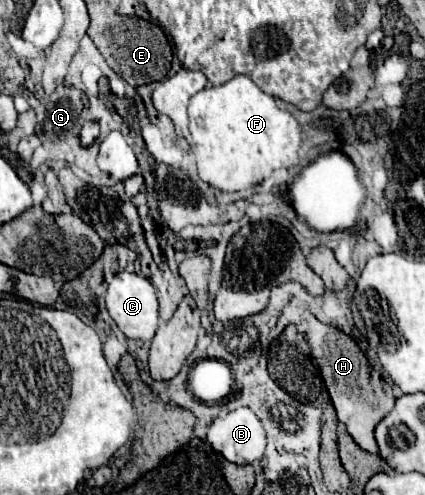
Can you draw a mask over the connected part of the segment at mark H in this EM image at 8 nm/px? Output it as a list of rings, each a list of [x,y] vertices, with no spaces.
[[[307,314],[307,340],[311,346],[311,354],[319,364],[321,376],[325,380],[325,386],[329,390],[331,402],[337,410],[337,418],[339,422],[343,422],[351,434],[351,438],[367,452],[377,454],[377,442],[375,442],[375,426],[379,424],[379,420],[383,420],[383,416],[387,416],[389,410],[383,408],[375,408],[377,400],[375,400],[375,392],[371,388],[371,370],[369,370],[369,362],[363,354],[363,350],[357,346],[357,342],[347,336],[343,330],[335,328],[335,326],[327,326],[323,322],[319,322],[313,314]]]

